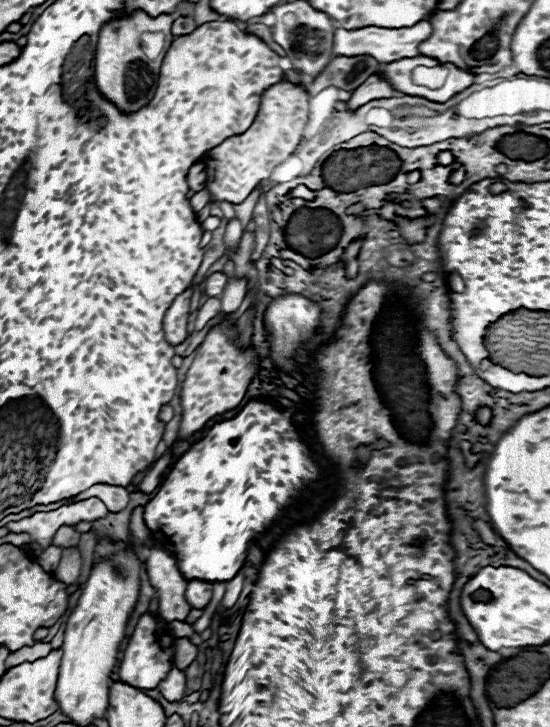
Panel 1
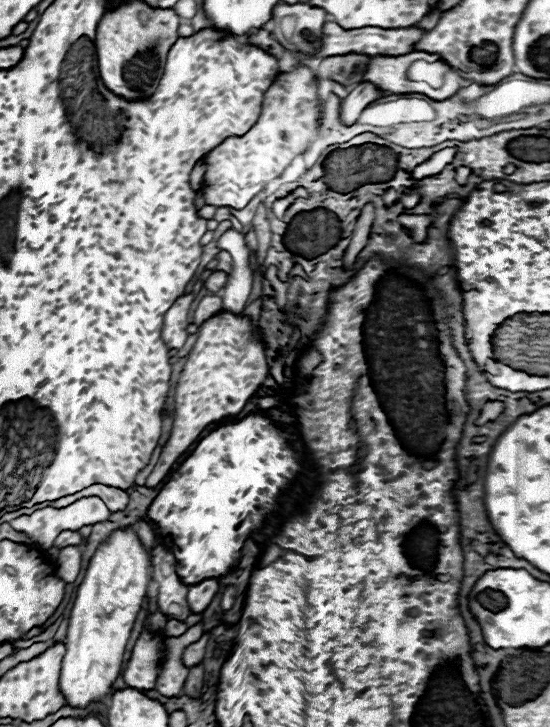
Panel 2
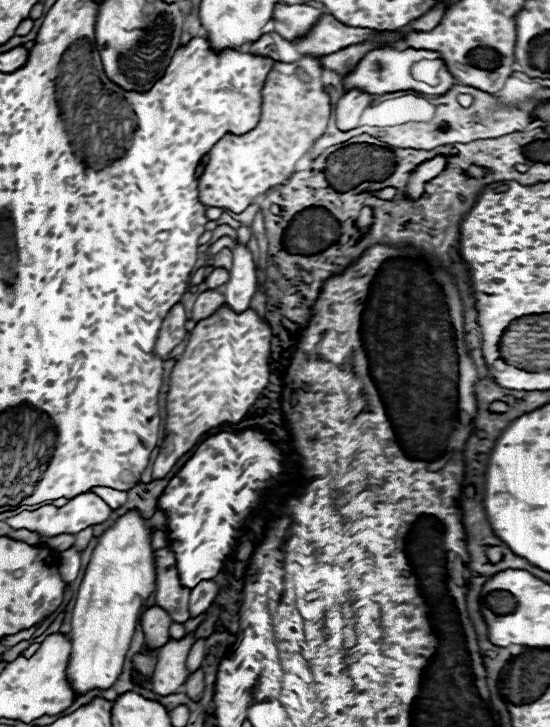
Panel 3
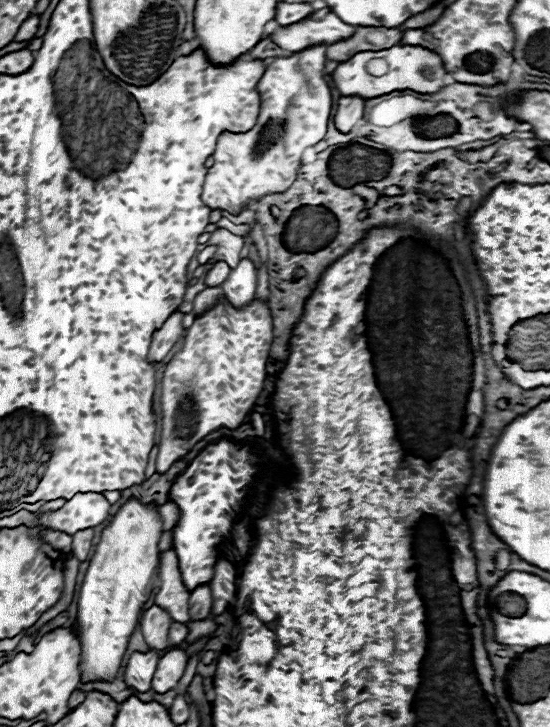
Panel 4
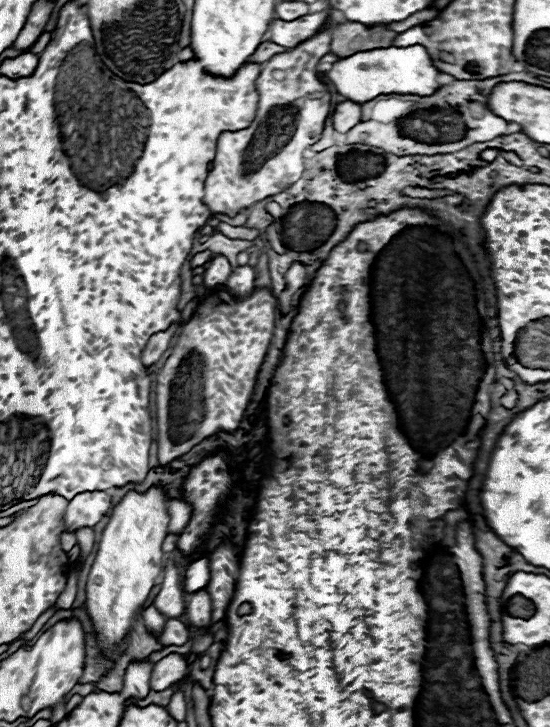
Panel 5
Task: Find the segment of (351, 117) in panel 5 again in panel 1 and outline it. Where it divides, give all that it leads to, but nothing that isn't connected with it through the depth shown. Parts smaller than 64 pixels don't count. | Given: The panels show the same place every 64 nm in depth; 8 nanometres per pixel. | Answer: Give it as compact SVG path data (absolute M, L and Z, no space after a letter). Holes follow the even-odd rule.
M370 76L364 84L360 84L360 86L352 92L352 96L350 96L350 100L348 100L346 104L348 104L350 110L358 110L360 106L368 104L370 100L390 98L390 96L394 96L394 94L396 94L396 92L390 88L388 82L384 82L384 80L378 78L378 76Z

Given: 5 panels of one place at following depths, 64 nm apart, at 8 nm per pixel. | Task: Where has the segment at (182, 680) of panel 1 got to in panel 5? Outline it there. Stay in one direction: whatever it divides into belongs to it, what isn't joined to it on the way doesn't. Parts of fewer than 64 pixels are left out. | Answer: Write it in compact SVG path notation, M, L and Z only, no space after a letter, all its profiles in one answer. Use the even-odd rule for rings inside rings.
M168 654L166 658L158 660L152 668L150 676L150 688L156 692L166 690L168 686L182 680L188 672L188 662L180 654Z

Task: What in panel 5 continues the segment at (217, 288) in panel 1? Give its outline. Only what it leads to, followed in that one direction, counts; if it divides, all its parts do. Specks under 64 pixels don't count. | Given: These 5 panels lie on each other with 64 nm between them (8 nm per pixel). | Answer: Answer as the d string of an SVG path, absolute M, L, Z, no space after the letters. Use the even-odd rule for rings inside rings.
M218 254L218 256L214 256L214 258L208 262L208 268L206 268L206 272L204 272L204 284L206 284L208 288L218 286L218 284L224 284L230 274L232 274L232 266L230 266L228 258L222 256L222 254Z

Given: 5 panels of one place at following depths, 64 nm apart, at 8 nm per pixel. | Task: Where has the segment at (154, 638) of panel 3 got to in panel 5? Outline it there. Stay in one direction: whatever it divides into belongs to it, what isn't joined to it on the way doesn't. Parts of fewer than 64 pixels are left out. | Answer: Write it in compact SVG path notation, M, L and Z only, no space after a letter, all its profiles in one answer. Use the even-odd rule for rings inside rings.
M148 606L146 610L142 610L142 618L144 618L150 634L160 634L160 628L166 622L166 616L162 616L154 606Z

